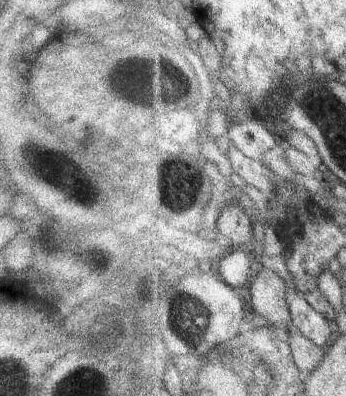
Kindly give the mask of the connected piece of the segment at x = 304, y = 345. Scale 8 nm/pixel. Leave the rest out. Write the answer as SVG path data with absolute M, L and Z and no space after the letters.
M295 327L289 330L285 335L294 352L299 368L305 373L305 376L311 374L326 359L325 348L321 348L312 340L309 340L303 333Z

